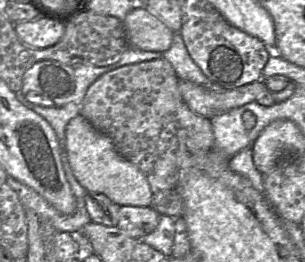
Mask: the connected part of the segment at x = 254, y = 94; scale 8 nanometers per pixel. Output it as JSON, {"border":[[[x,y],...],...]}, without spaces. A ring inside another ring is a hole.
{"border":[[[186,80],[178,81],[178,89],[186,106],[193,113],[212,119],[241,107],[270,92],[262,80],[237,87],[213,91]]]}

